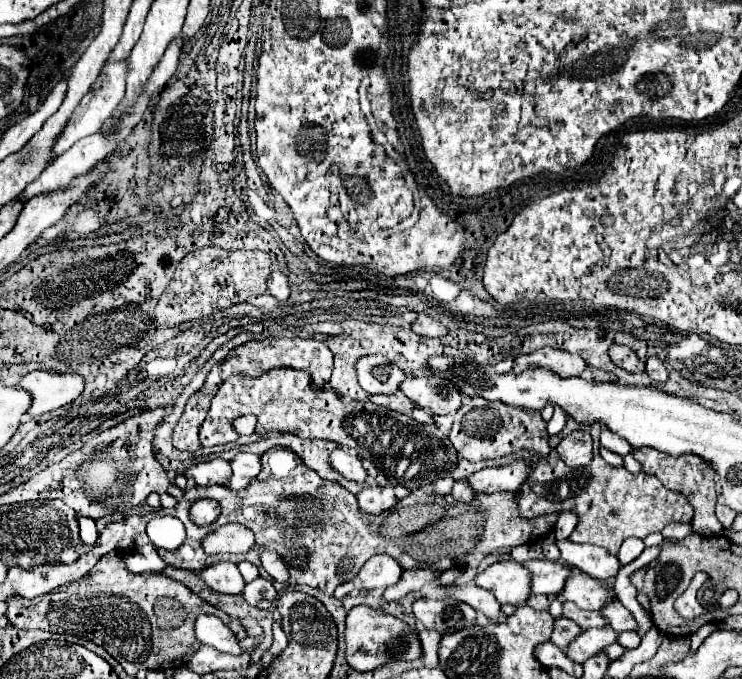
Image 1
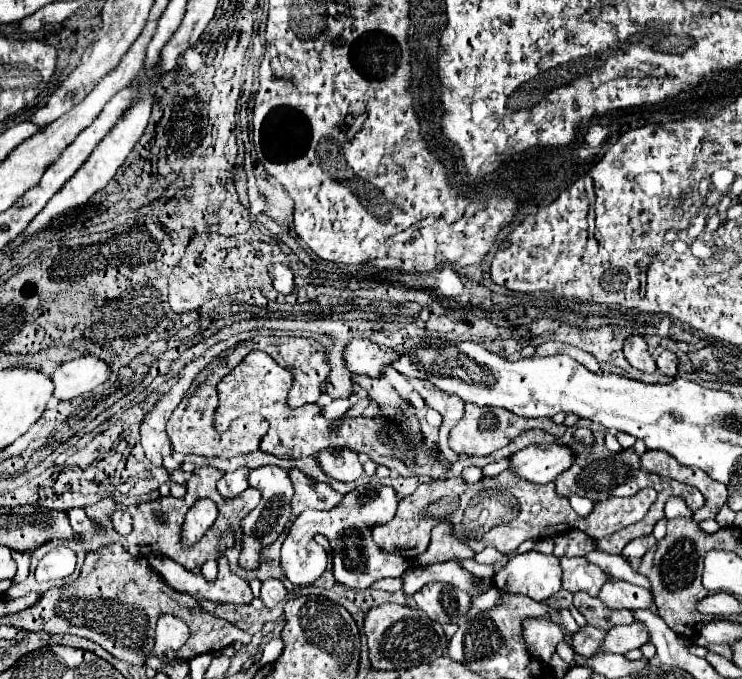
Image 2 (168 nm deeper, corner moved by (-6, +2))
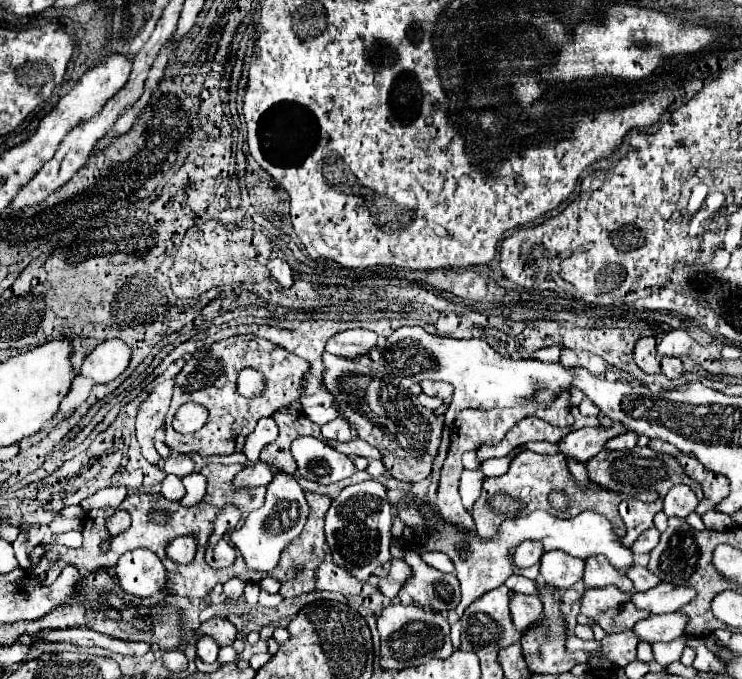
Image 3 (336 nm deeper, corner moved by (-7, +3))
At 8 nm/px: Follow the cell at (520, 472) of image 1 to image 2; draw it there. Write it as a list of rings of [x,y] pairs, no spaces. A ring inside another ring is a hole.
[[[559,443],[531,445],[509,457],[509,471],[517,479],[525,479],[535,485],[545,485],[563,473],[573,461],[569,447]]]

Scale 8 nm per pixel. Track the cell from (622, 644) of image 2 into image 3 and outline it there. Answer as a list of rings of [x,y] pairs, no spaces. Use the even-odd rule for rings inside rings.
[[[682,612],[674,614],[652,614],[650,618],[638,622],[634,632],[640,640],[654,644],[654,642],[672,642],[684,634],[688,616]]]

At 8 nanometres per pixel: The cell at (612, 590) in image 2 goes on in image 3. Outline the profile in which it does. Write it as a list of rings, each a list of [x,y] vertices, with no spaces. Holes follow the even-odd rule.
[[[662,582],[650,592],[636,592],[632,596],[634,596],[636,608],[648,610],[652,614],[664,614],[664,612],[676,612],[688,602],[692,602],[692,598],[696,596],[696,590]]]

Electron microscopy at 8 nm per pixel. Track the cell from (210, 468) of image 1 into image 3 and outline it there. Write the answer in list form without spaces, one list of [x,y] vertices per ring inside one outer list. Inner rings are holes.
[[[256,462],[252,466],[246,466],[234,480],[236,488],[246,488],[246,486],[266,486],[274,480],[274,470],[270,468],[268,462]]]

